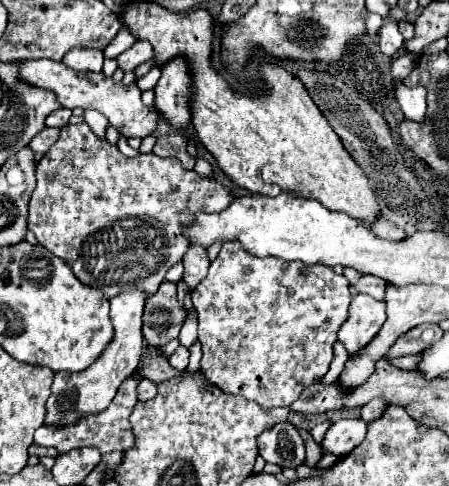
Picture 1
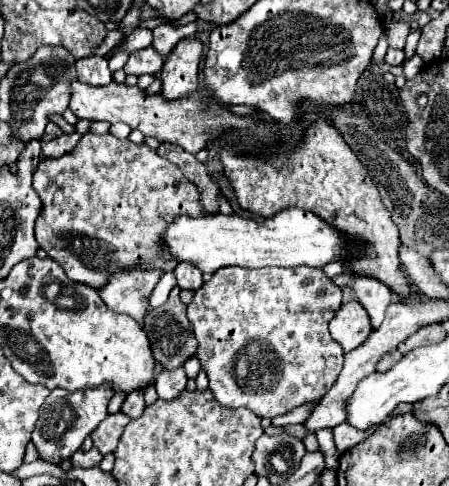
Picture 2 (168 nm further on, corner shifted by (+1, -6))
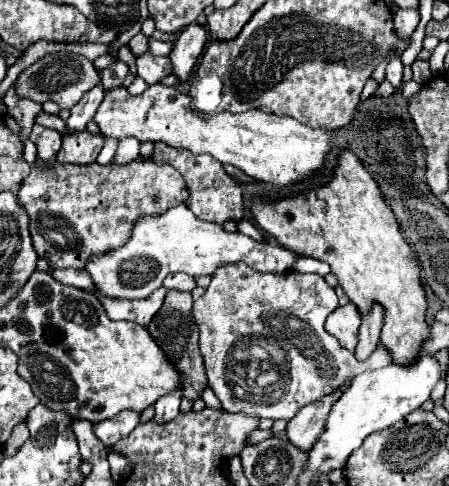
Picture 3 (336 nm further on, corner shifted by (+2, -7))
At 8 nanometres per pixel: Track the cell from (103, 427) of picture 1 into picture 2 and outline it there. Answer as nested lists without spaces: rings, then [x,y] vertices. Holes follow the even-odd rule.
[[[123,412],[111,414],[109,418],[105,418],[97,430],[93,430],[91,438],[93,438],[93,446],[105,456],[109,452],[115,450],[121,434],[123,434],[123,426],[129,422],[129,418]]]

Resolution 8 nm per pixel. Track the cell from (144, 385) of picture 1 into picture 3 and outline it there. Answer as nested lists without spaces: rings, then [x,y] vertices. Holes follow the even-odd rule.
[[[120,411],[116,417],[100,421],[94,425],[94,435],[106,445],[112,447],[112,443],[116,443],[118,439],[122,439],[124,435],[128,435],[136,425],[140,423],[140,413],[136,411]]]

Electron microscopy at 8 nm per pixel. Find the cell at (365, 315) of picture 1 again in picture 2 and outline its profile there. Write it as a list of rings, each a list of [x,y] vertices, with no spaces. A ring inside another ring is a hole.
[[[347,302],[329,322],[329,332],[345,352],[351,352],[371,334],[369,314],[365,314],[365,308],[359,302]]]

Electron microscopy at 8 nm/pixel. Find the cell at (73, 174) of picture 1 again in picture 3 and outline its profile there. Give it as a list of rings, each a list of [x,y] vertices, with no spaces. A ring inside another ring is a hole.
[[[138,155],[130,163],[88,163],[88,165],[74,165],[74,163],[42,163],[38,161],[32,167],[30,175],[24,179],[18,199],[24,203],[30,215],[30,235],[34,249],[40,257],[44,257],[52,269],[86,269],[86,263],[94,257],[106,255],[126,245],[132,235],[134,223],[140,217],[162,215],[170,207],[188,203],[190,191],[182,179],[182,175],[168,163],[156,163],[152,157]]]

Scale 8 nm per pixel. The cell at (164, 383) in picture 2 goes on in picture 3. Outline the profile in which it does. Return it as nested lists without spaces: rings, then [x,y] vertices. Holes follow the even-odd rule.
[[[176,389],[168,395],[162,395],[154,409],[156,409],[156,421],[168,421],[168,419],[174,419],[178,409],[180,409],[180,401],[182,401],[182,391]]]

